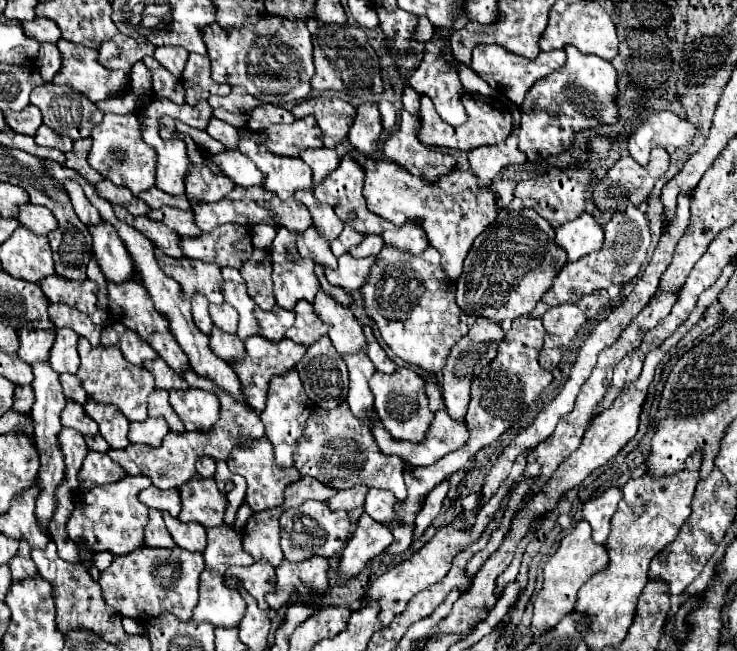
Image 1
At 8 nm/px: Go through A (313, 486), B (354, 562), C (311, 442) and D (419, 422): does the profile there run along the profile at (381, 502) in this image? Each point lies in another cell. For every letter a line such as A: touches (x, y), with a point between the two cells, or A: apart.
A: apart
B: touches (376, 520)
C: touches (387, 490)
D: apart

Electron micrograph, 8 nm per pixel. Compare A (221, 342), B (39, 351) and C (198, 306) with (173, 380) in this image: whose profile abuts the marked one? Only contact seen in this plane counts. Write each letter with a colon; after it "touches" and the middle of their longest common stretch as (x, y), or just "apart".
A: apart
B: apart
C: apart

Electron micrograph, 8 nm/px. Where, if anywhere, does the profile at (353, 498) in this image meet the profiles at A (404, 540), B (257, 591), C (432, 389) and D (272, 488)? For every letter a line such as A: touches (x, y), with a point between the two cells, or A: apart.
A: apart
B: apart
C: apart
D: apart

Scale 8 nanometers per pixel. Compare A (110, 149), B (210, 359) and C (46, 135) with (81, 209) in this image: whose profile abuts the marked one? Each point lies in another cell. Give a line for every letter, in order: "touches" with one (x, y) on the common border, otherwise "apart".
A: apart
B: touches (85, 194)
C: apart

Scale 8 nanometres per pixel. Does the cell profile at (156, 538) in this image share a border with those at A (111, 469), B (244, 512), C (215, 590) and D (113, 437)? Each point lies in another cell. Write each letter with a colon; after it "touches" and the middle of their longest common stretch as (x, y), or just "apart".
A: apart
B: apart
C: apart
D: apart

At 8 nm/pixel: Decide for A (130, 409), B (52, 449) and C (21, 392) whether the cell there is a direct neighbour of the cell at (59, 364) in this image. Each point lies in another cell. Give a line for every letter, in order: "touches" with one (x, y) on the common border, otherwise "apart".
A: touches (78, 354)
B: touches (52, 368)
C: apart

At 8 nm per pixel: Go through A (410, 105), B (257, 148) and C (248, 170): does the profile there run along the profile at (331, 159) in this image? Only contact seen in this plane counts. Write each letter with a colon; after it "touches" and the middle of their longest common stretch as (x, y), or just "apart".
A: apart
B: touches (309, 168)
C: apart

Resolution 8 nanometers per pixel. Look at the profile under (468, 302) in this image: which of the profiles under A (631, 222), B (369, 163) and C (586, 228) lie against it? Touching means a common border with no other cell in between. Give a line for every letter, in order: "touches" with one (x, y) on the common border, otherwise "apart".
A: touches (553, 279)
B: touches (473, 243)
C: touches (559, 246)

